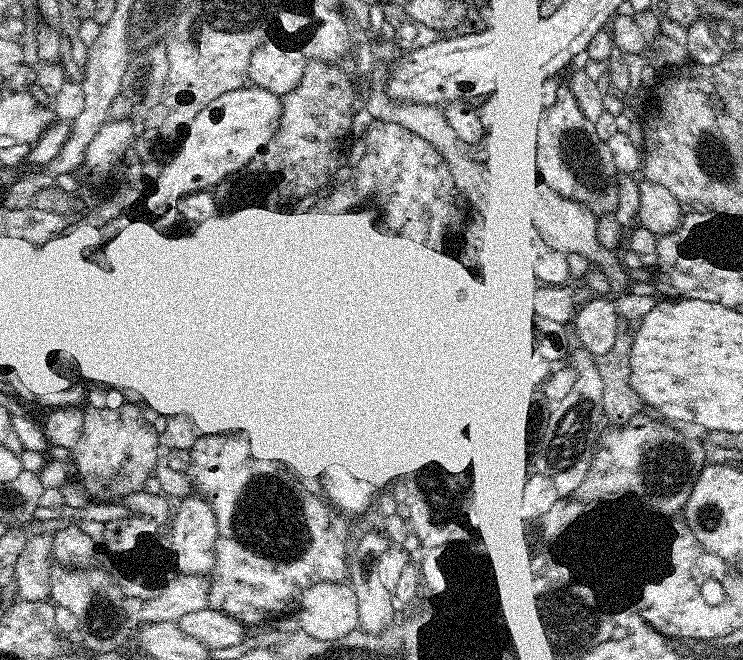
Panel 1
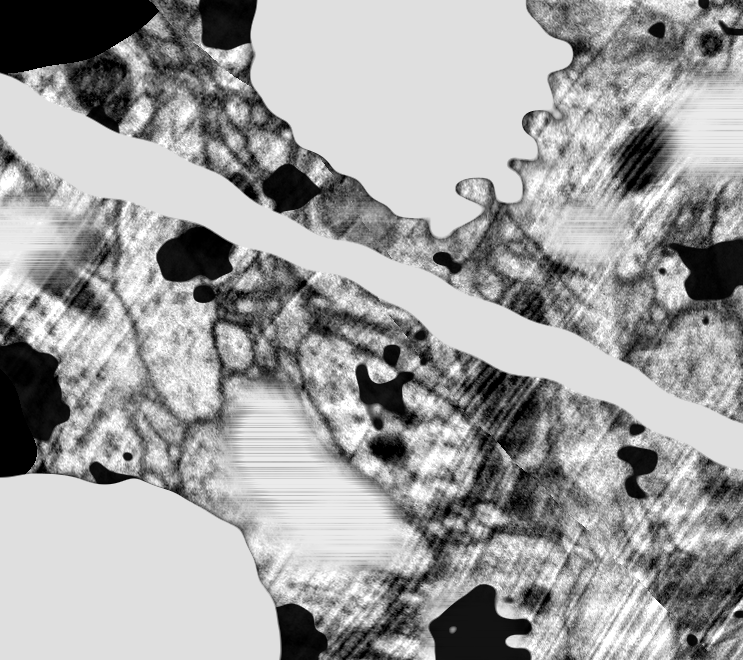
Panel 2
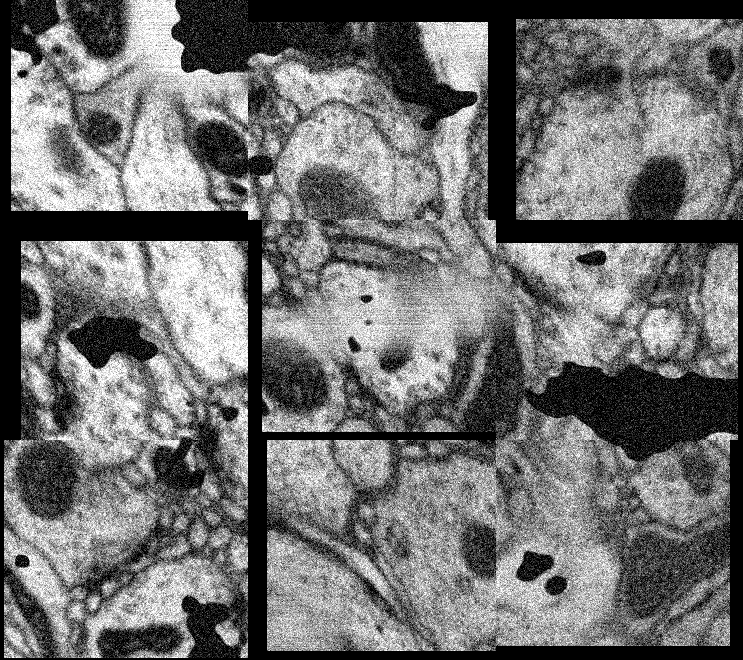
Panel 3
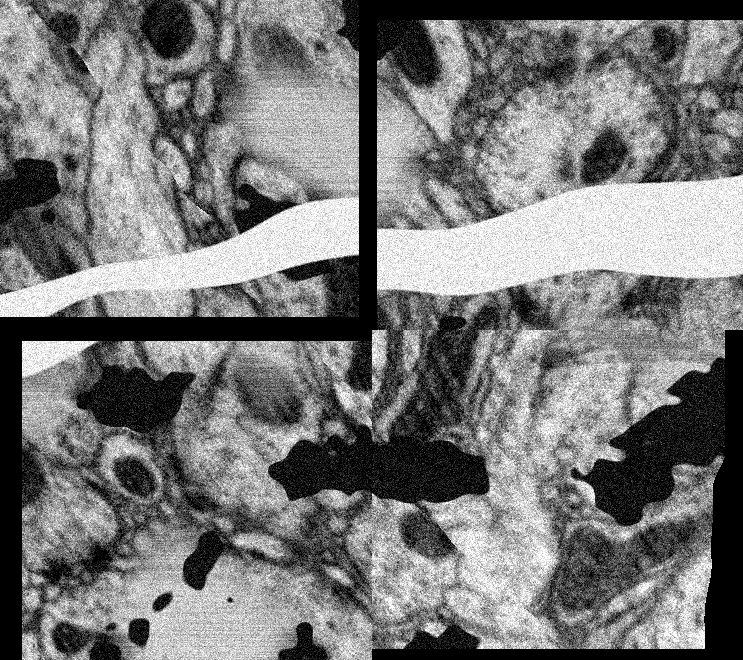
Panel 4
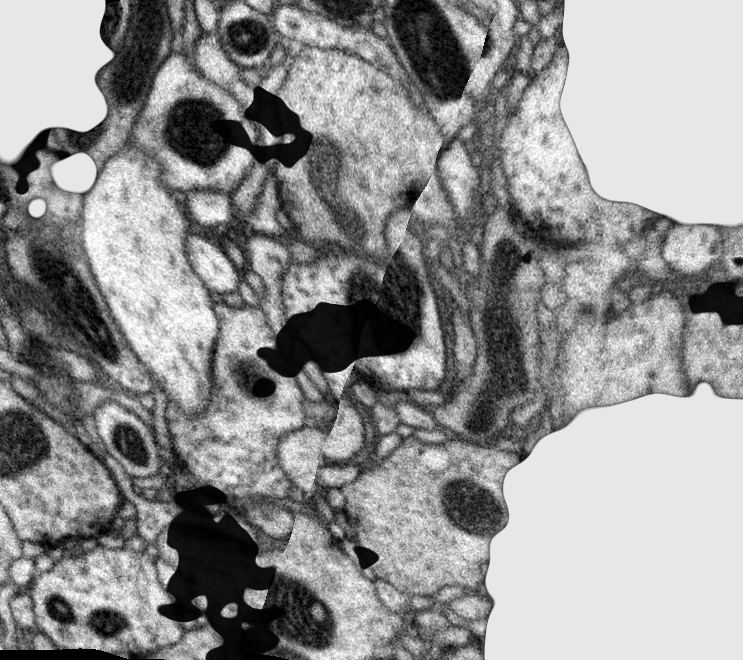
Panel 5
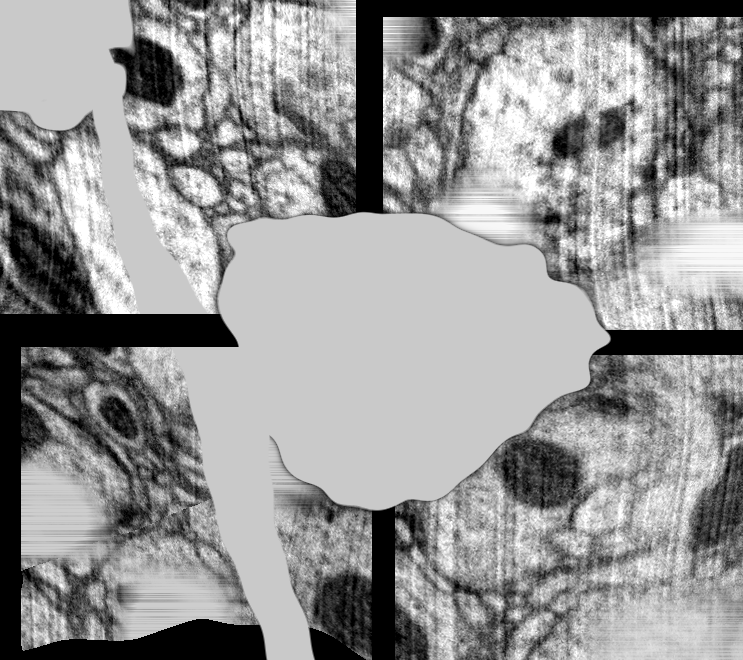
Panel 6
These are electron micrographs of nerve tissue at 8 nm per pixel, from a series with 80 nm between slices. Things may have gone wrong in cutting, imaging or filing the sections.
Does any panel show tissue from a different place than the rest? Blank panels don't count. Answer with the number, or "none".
1

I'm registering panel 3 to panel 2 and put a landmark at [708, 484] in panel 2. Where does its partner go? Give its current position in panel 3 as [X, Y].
[687, 459]

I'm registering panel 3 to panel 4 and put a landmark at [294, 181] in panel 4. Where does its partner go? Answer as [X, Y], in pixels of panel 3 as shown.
[367, 268]

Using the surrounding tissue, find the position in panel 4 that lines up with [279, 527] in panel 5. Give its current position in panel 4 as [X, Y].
[300, 535]

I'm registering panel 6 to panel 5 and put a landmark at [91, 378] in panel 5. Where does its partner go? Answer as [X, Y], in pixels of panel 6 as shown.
[87, 365]

